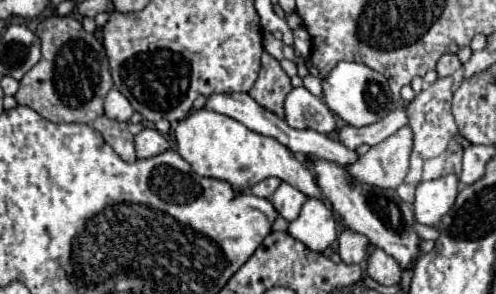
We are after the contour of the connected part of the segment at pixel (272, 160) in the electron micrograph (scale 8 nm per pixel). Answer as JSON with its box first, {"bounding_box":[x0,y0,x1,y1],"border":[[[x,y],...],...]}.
{"bounding_box":[174,109,326,203],"border":[[[208,109],[192,111],[186,119],[178,123],[174,133],[176,133],[178,153],[182,155],[184,161],[190,163],[190,167],[198,175],[226,181],[232,185],[236,193],[248,191],[248,187],[254,187],[266,177],[278,177],[290,183],[292,187],[298,187],[307,197],[322,199],[326,203],[326,197],[322,195],[314,175],[302,165],[302,161],[298,161],[292,155],[290,149],[286,149],[272,137],[262,137],[246,129],[242,123],[234,121],[232,117],[226,117]]]}

